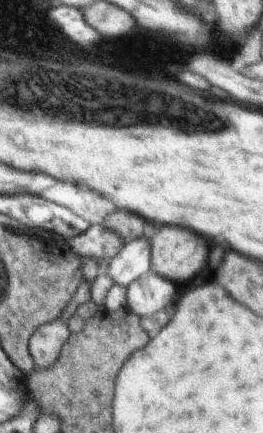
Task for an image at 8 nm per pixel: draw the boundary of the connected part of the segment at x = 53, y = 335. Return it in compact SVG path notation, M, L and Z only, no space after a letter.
M65 312L57 321L42 325L31 336L30 350L37 368L47 370L57 364L61 347L71 333L68 327L69 317L70 313Z

